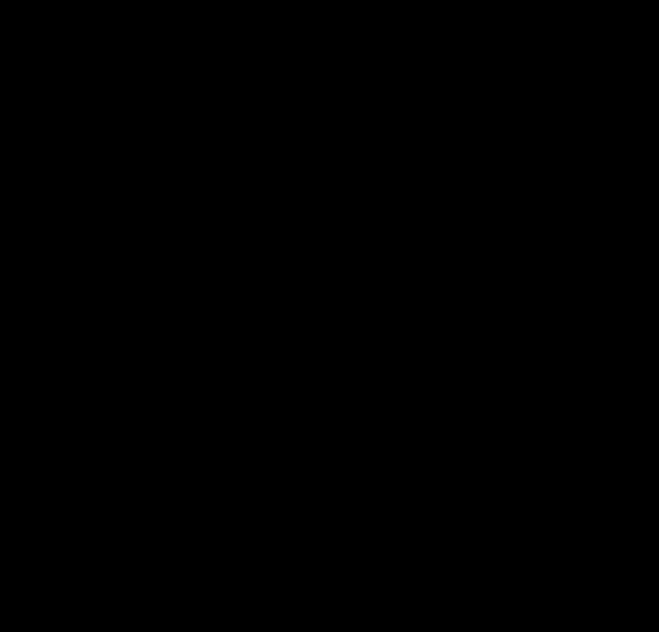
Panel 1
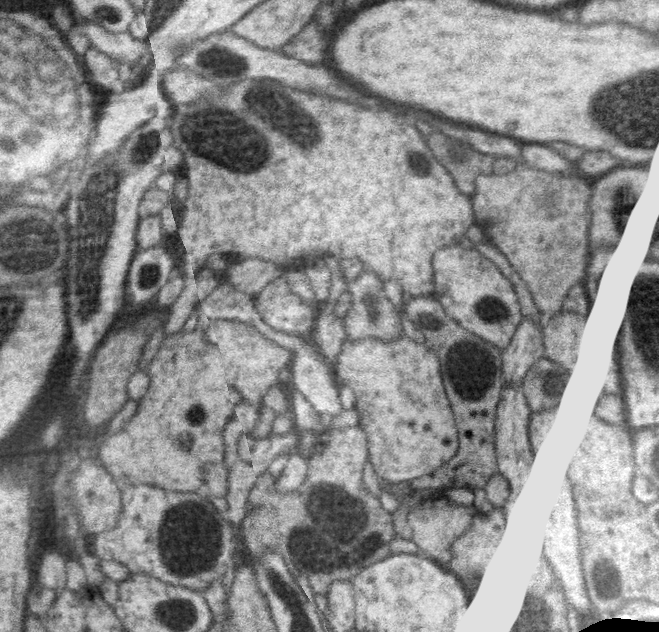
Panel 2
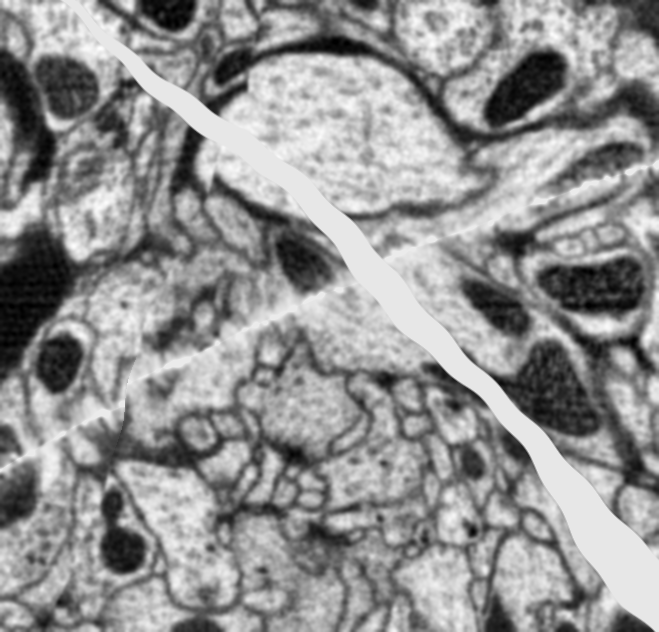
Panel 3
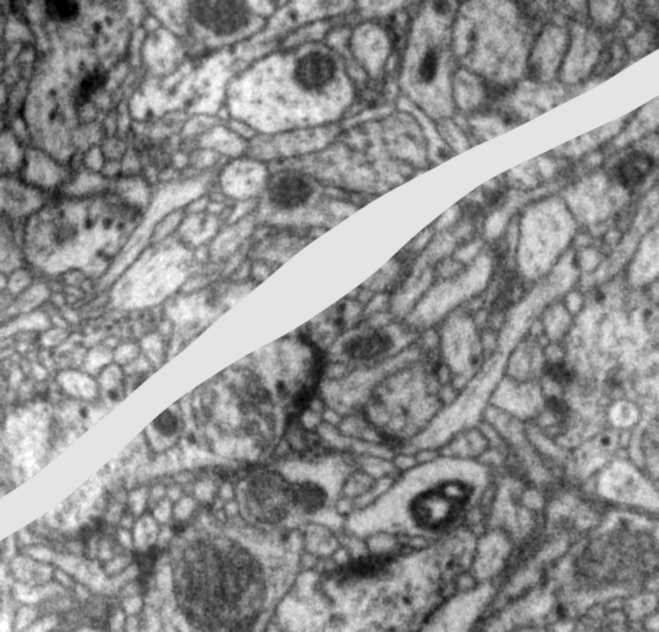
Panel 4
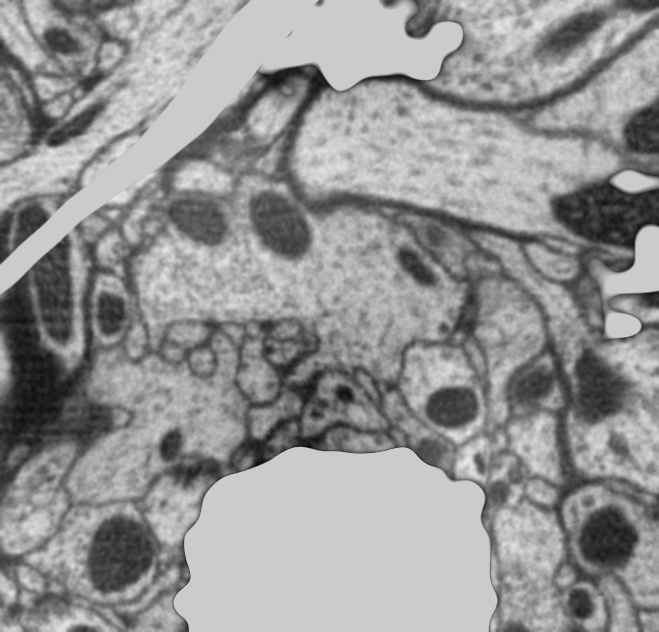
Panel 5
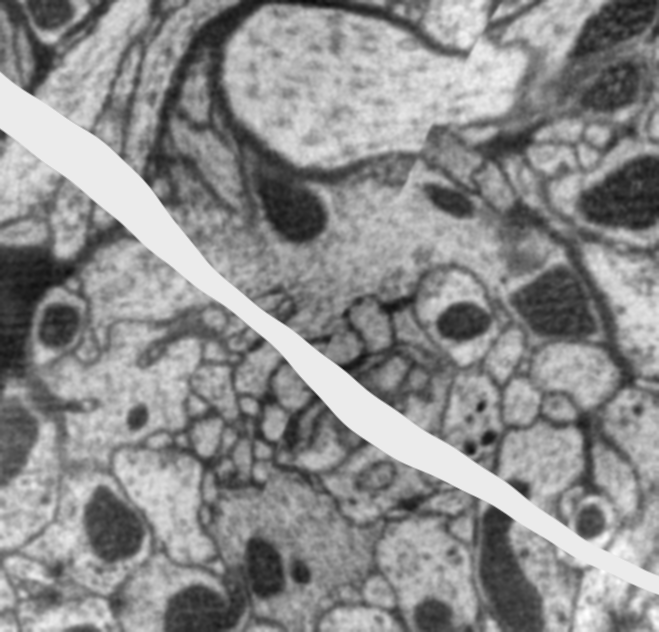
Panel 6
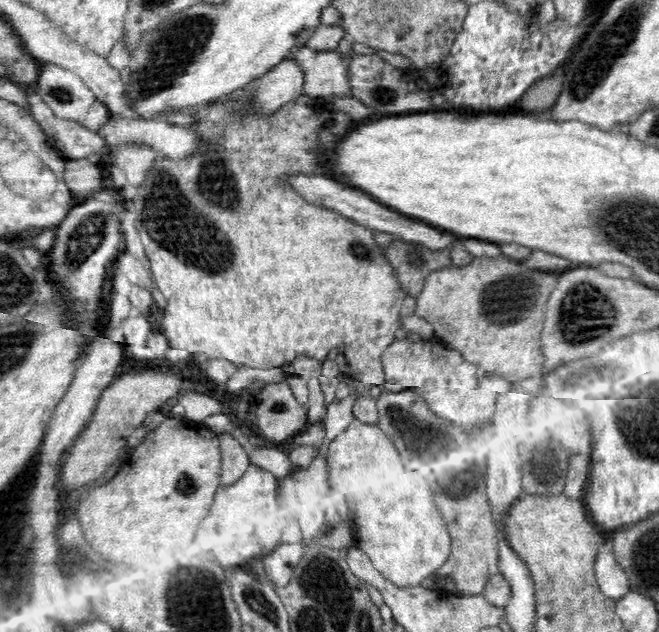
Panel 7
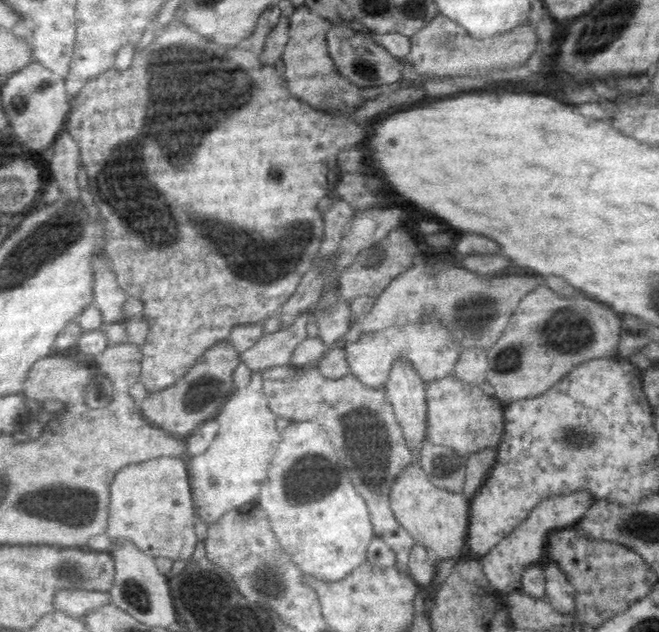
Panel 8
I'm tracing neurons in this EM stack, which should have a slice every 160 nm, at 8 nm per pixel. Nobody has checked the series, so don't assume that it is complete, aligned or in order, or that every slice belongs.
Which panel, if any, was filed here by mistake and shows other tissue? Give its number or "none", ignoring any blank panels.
4

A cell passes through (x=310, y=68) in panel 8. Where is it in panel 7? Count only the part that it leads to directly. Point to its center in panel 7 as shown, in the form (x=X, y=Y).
(x=327, y=71)

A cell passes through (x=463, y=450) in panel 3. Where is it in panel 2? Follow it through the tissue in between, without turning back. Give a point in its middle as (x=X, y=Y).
(x=536, y=217)

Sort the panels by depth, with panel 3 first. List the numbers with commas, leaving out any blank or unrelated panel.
3, 6, 5, 2, 7, 8

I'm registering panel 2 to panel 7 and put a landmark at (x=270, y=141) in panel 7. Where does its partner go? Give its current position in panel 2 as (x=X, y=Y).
(x=307, y=40)

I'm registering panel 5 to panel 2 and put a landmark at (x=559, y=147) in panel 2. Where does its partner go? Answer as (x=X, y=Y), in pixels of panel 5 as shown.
(x=541, y=240)

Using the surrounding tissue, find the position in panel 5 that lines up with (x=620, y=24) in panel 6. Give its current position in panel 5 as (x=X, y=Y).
(x=645, y=157)

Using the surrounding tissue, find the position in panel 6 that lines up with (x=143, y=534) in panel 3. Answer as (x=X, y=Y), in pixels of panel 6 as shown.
(x=135, y=510)

